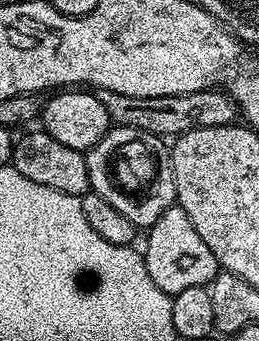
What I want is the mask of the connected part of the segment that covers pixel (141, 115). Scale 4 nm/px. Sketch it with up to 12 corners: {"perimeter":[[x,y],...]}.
{"perimeter":[[94,89],[112,125],[174,138],[240,119],[226,91],[133,98]]}

